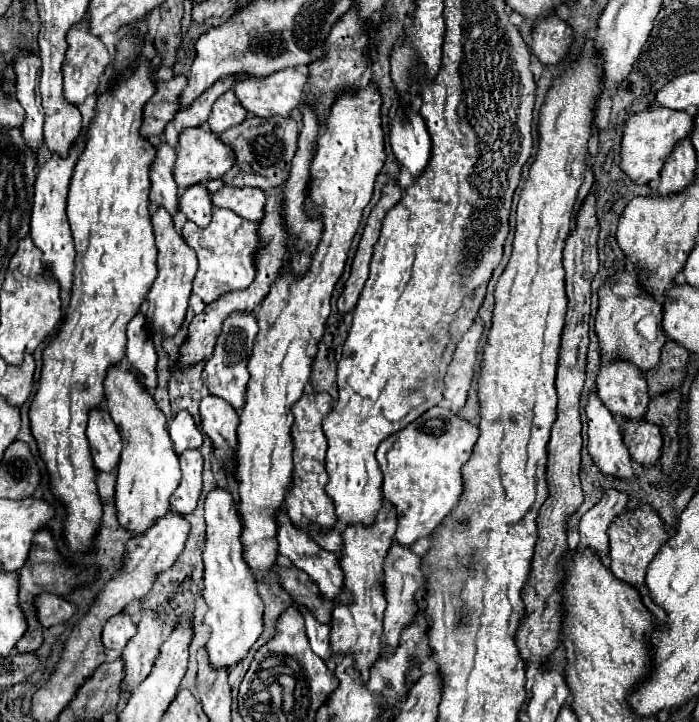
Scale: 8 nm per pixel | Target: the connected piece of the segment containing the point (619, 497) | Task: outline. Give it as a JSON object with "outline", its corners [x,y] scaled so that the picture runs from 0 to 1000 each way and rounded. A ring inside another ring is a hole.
{"outline":[[[880,676],[868,679],[860,693],[843,704],[834,717],[828,720],[828,737],[831,737],[831,762],[851,762],[857,773],[868,773],[871,767],[871,742],[868,731],[877,723],[883,712],[888,712],[897,701],[897,684],[886,681]]]}

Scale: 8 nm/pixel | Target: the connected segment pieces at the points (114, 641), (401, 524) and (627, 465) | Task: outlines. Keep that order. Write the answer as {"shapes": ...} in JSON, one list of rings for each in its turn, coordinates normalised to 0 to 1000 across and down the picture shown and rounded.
{"shapes":[[[[173,848],[162,856],[153,859],[150,870],[147,870],[147,895],[153,900],[167,900],[173,903],[179,898],[179,892],[196,878],[196,867],[193,867],[193,859]]],[[[622,562],[542,615],[539,640],[548,654],[548,690],[565,701],[565,748],[574,756],[588,756],[599,745],[617,742],[645,704],[654,701],[662,684],[660,645],[674,634],[682,607],[682,590],[645,573],[642,565]]],[[[845,543],[837,560],[840,573],[840,601],[843,601],[843,629],[848,640],[860,648],[863,657],[886,659],[886,662],[906,662],[903,632],[897,618],[891,615],[888,590],[874,576],[874,571],[857,557],[854,546]]]]}

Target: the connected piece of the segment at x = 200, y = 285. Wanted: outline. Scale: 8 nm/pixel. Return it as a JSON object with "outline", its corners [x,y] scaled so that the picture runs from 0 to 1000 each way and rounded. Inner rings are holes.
{"outline":[[[305,291],[305,305],[296,316],[285,316],[276,307],[265,307],[262,332],[279,346],[285,360],[285,374],[276,388],[276,407],[282,407],[293,421],[302,421],[322,404],[348,402],[365,385],[365,349],[371,343],[368,310],[339,299],[330,291]]]}

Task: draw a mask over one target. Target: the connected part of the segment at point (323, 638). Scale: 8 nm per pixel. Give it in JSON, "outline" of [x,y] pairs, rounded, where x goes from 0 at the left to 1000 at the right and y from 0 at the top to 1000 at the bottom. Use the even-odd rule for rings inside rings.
{"outline":[[[428,839],[428,845],[436,856],[436,873],[439,873],[445,900],[459,911],[479,911],[479,906],[471,898],[471,864],[454,861],[448,850],[442,850],[442,845],[436,845],[433,839]]]}

